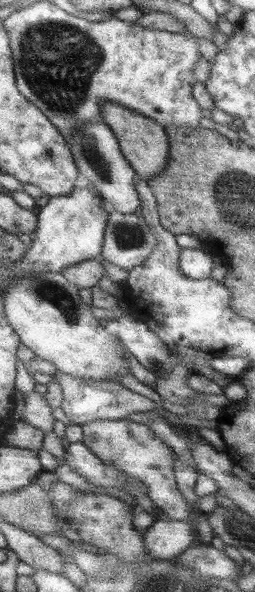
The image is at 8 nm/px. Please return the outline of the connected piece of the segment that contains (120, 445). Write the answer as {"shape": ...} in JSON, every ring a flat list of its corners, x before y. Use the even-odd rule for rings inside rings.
{"shape":[[98,419,98,421,90,421,83,425,84,442,90,446,90,449,96,453,113,471,120,469,132,477,140,478,148,488,150,488,149,497,154,504,164,509,167,517,173,520,186,521,186,519,198,519,200,523,200,533,202,533,202,541,212,543,212,539,216,537,214,526,210,523,208,514,198,514,192,510,192,502,188,502,184,498,184,494,180,492,176,477,176,469,174,468,174,451,170,445,166,445,162,438,154,433,149,424,136,423,126,419]]}

